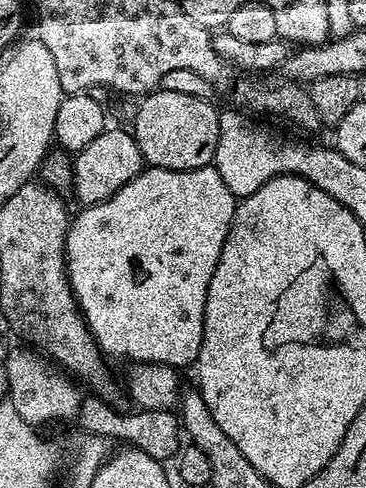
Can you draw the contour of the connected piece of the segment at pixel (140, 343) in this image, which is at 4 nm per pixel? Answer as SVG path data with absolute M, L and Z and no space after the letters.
M214 166L189 170L188 172L174 172L164 168L148 167L146 170L134 176L128 184L121 186L117 194L113 194L108 200L100 204L92 204L84 207L83 212L74 213L67 230L67 250L65 259L67 261L67 280L71 283L71 292L75 296L75 302L79 311L83 313L88 329L95 337L96 345L100 353L111 356L124 356L127 362L138 362L140 364L179 364L194 365L199 358L201 342L203 341L203 319L205 318L205 302L209 282L213 278L213 270L221 258L221 250L225 246L225 238L231 229L231 220L235 216L237 198L221 182L221 174Z

